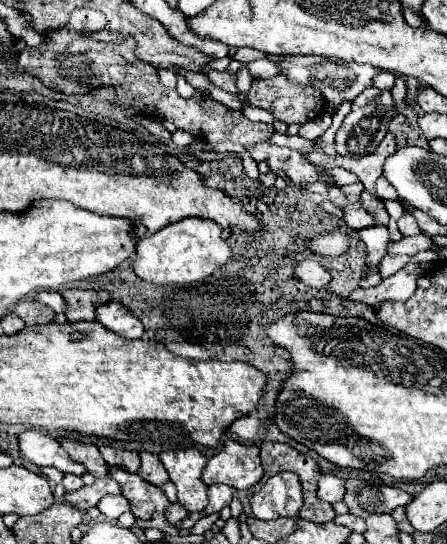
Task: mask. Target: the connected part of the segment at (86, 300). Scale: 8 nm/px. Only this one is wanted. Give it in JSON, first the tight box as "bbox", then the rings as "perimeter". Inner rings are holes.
{"bbox":[62,290,110,322],"perimeter":[[[64,290],[62,296],[68,302],[68,322],[80,322],[80,320],[94,320],[94,312],[98,304],[104,304],[110,300],[110,294],[104,290]]]}

